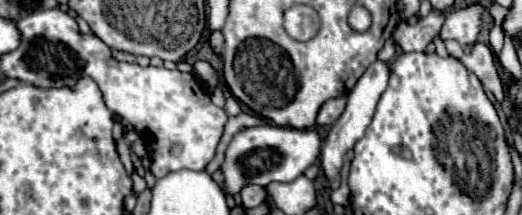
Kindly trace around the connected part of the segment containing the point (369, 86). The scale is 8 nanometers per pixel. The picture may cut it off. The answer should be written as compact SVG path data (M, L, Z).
M374 62L368 66L368 70L360 76L360 80L356 82L356 86L350 90L348 94L348 104L346 104L346 110L342 112L340 120L336 120L336 124L332 126L332 130L328 132L326 136L326 142L322 146L322 154L320 154L320 162L322 162L322 170L324 170L324 176L328 180L334 180L340 170L342 170L342 164L344 164L344 156L350 148L354 148L356 140L360 140L360 136L364 136L364 130L368 128L372 116L374 116L374 110L376 110L376 104L380 100L380 94L386 90L388 86L388 76L390 76L390 68L386 62Z

